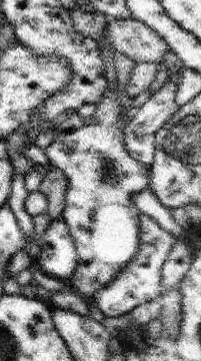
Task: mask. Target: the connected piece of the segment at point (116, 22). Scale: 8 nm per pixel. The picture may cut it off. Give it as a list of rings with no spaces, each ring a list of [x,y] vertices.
[[[127,17],[109,19],[107,37],[113,51],[119,51],[136,63],[163,62],[169,45],[156,30],[143,21]]]

